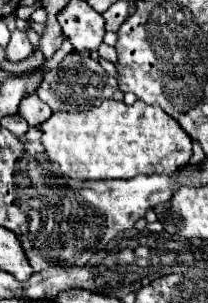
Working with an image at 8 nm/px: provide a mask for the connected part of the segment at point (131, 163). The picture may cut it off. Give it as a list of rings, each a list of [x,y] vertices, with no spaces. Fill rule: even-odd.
[[[106,99],[100,107],[80,113],[52,113],[40,127],[46,155],[60,167],[60,173],[78,181],[132,179],[136,175],[172,175],[192,157],[192,139],[162,111],[142,101],[124,105]]]

